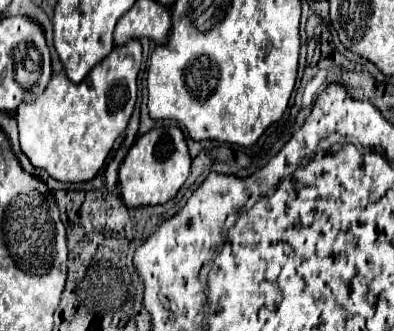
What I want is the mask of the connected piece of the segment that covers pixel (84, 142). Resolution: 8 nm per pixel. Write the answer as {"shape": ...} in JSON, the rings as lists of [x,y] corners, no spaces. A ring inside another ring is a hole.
{"shape":[[[138,39],[128,41],[98,63],[82,83],[54,75],[46,91],[16,111],[20,149],[34,167],[42,167],[58,181],[90,181],[104,167],[114,141],[124,133],[138,95],[138,73],[142,47]]]}

